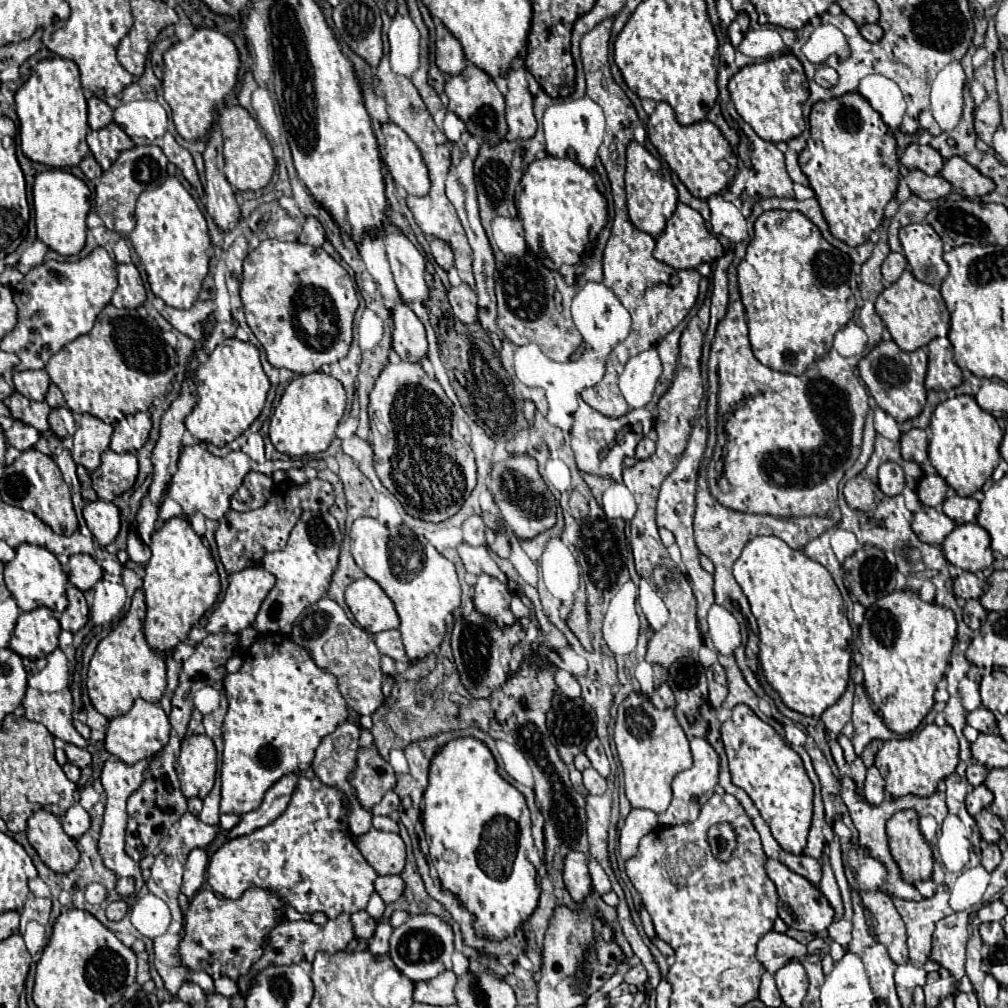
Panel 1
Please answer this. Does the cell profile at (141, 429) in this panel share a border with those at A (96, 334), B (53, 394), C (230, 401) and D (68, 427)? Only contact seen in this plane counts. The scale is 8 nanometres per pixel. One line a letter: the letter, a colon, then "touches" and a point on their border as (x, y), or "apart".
A: touches (131, 414)
B: apart
C: apart
D: apart

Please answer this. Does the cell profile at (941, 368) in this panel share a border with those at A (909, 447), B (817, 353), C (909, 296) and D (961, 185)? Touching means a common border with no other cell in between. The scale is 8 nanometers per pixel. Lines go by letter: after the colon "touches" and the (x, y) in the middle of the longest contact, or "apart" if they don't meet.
A: apart
B: apart
C: touches (935, 337)
D: apart

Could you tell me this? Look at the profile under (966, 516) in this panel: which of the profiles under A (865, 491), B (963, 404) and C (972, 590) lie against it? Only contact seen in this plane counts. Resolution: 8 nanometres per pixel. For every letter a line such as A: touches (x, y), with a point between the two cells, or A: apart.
A: apart
B: touches (963, 496)
C: apart

